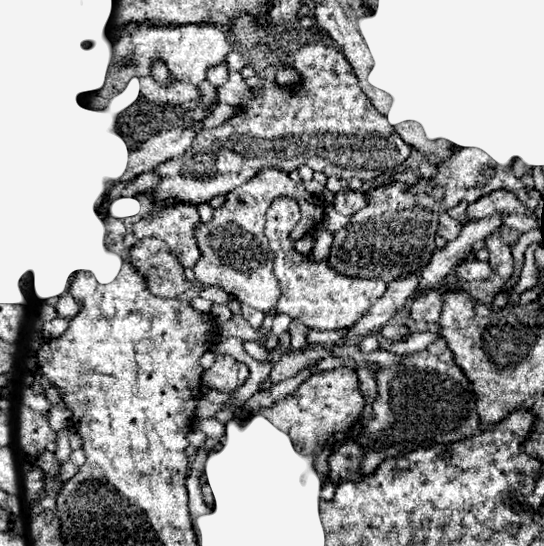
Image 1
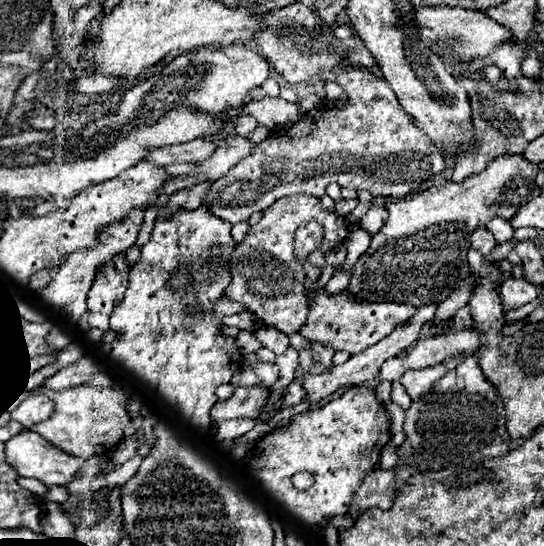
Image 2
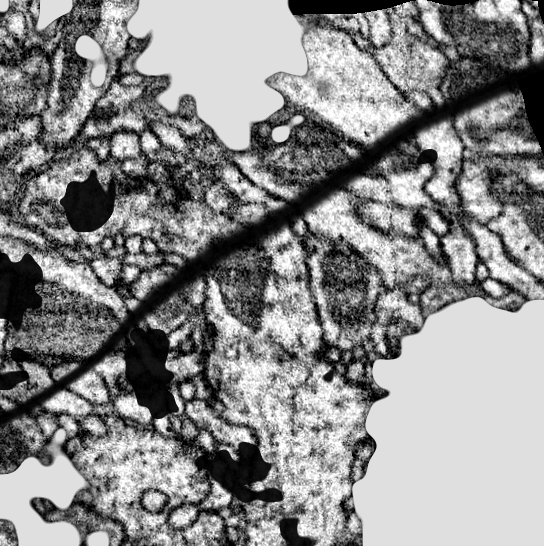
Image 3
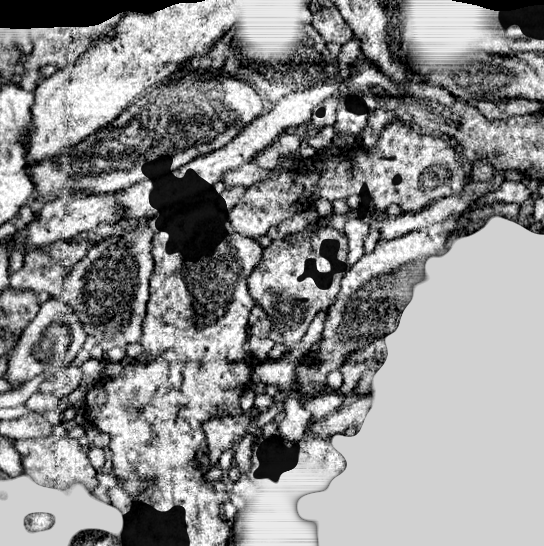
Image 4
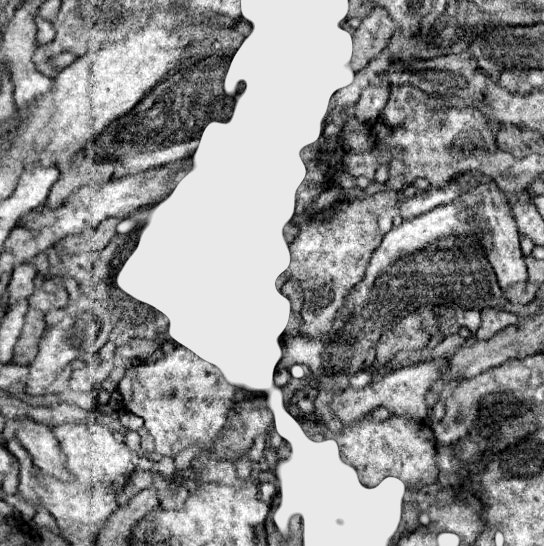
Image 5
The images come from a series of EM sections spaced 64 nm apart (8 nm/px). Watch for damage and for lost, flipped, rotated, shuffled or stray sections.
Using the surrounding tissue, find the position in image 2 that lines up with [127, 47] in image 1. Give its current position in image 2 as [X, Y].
[178, 70]

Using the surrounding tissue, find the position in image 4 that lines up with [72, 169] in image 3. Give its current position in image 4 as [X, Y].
[400, 138]

